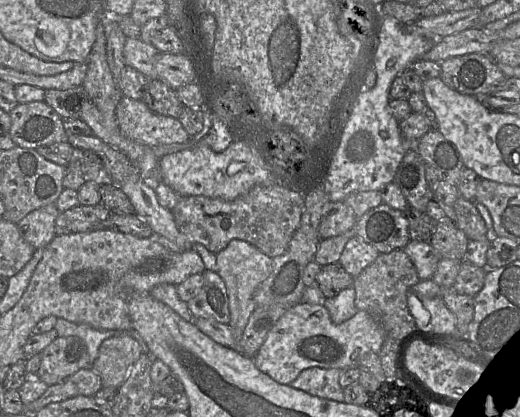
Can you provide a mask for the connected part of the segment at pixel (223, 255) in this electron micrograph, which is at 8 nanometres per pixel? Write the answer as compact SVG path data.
M232 239L216 254L217 273L225 282L229 300L230 322L236 341L241 340L244 329L256 308L254 292L272 272L272 258L247 241Z

